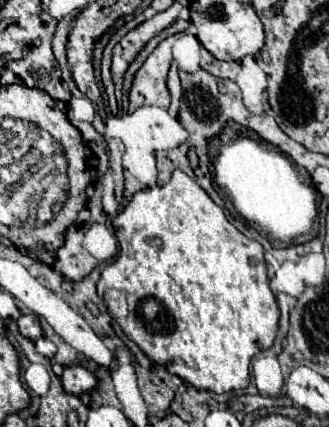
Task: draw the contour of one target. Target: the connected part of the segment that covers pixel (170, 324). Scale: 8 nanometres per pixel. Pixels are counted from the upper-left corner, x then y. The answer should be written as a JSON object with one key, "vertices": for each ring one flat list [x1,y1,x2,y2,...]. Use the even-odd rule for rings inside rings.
{"vertices":[[181,170,173,172,169,184,137,192,113,220,113,228,119,240,119,256,103,270,99,294,111,288,123,290,129,296,129,312,137,312,141,300,155,298,163,310,159,318,165,318,155,320,157,330,149,330,147,320,123,320,121,330,151,362,183,378,197,390,223,394,247,388,251,358,271,348,279,324,279,306,269,288,261,244,241,234,207,192]]}

